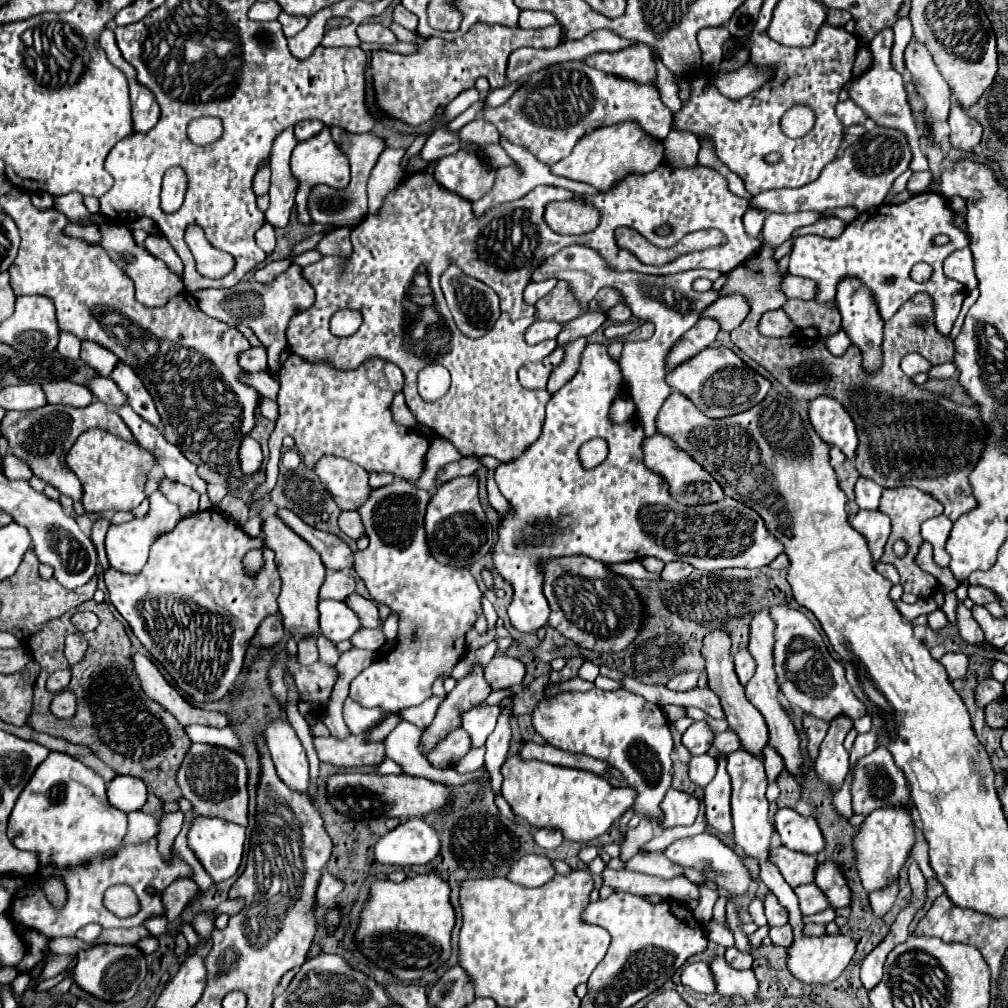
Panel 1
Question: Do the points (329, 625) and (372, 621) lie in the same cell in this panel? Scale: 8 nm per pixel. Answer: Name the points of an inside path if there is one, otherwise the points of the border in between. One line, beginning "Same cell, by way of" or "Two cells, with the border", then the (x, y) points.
Two cells, with the border (343, 601), (352, 611), (356, 612), (356, 615), (358, 616), (358, 619), (361, 623), (361, 627)

